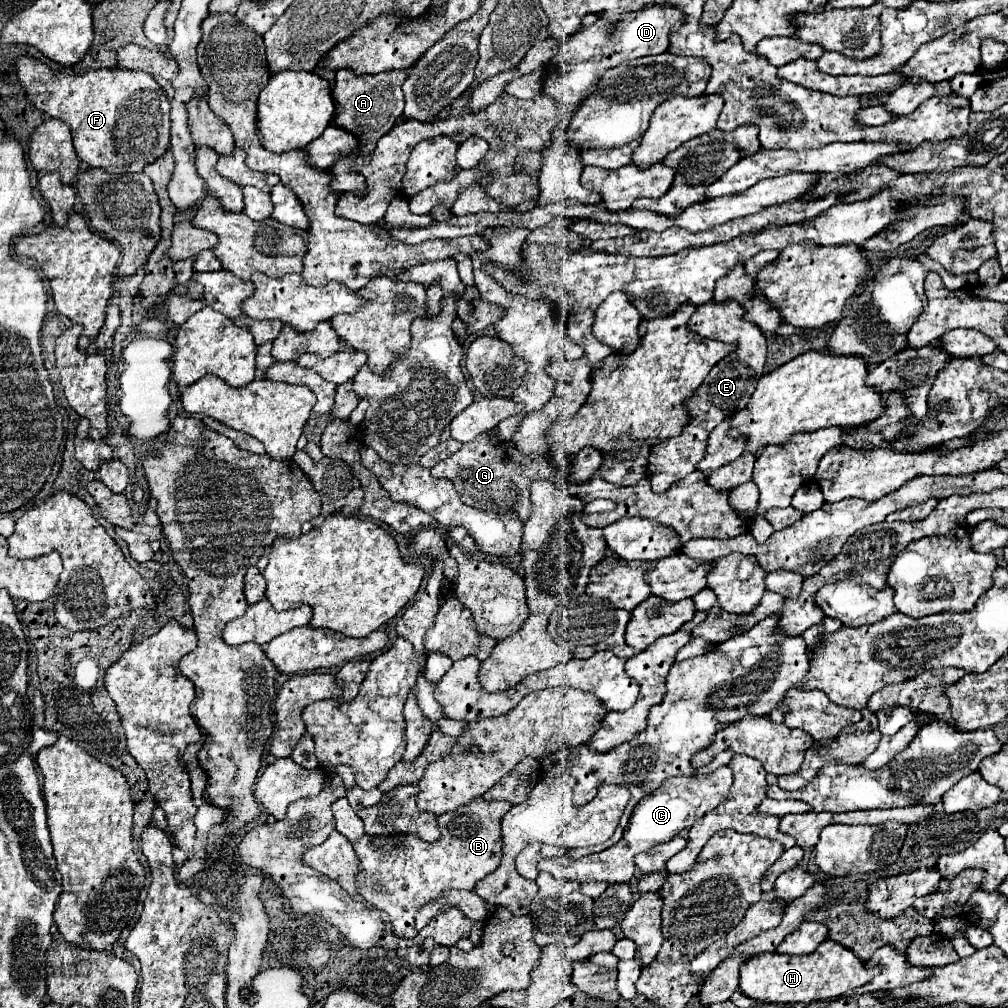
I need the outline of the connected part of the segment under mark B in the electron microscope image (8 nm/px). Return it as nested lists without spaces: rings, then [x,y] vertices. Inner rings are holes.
[[[482,798],[472,800],[470,804],[464,804],[462,808],[456,808],[454,812],[446,812],[438,816],[438,826],[440,826],[440,840],[438,842],[422,842],[418,836],[412,834],[398,834],[398,836],[362,836],[360,840],[354,842],[354,852],[360,858],[362,872],[358,874],[358,884],[360,884],[360,894],[378,910],[384,910],[390,920],[396,936],[402,938],[412,938],[416,936],[414,928],[414,916],[420,910],[420,906],[440,900],[444,892],[448,890],[474,890],[476,882],[494,872],[500,866],[500,856],[502,856],[502,830],[500,830],[500,820],[502,816],[510,810],[508,802],[486,802]],[[380,882],[384,886],[382,892],[374,890],[374,884]]]

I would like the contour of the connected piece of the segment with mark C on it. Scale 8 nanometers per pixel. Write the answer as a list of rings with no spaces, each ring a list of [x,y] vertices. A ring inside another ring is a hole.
[[[728,766],[718,768],[714,774],[710,776],[676,776],[669,778],[652,794],[644,796],[628,822],[628,828],[624,830],[624,836],[620,838],[618,844],[610,846],[604,852],[598,854],[590,854],[578,860],[572,858],[552,858],[552,860],[542,860],[538,864],[538,870],[550,872],[554,878],[564,878],[564,880],[576,880],[578,884],[584,882],[628,882],[634,876],[636,864],[634,858],[640,852],[646,852],[658,844],[664,844],[668,840],[672,840],[674,836],[678,836],[682,830],[688,828],[688,810],[690,814],[698,808],[698,810],[714,810],[720,804],[724,804],[724,800],[728,798],[728,790],[732,786],[732,770]]]

